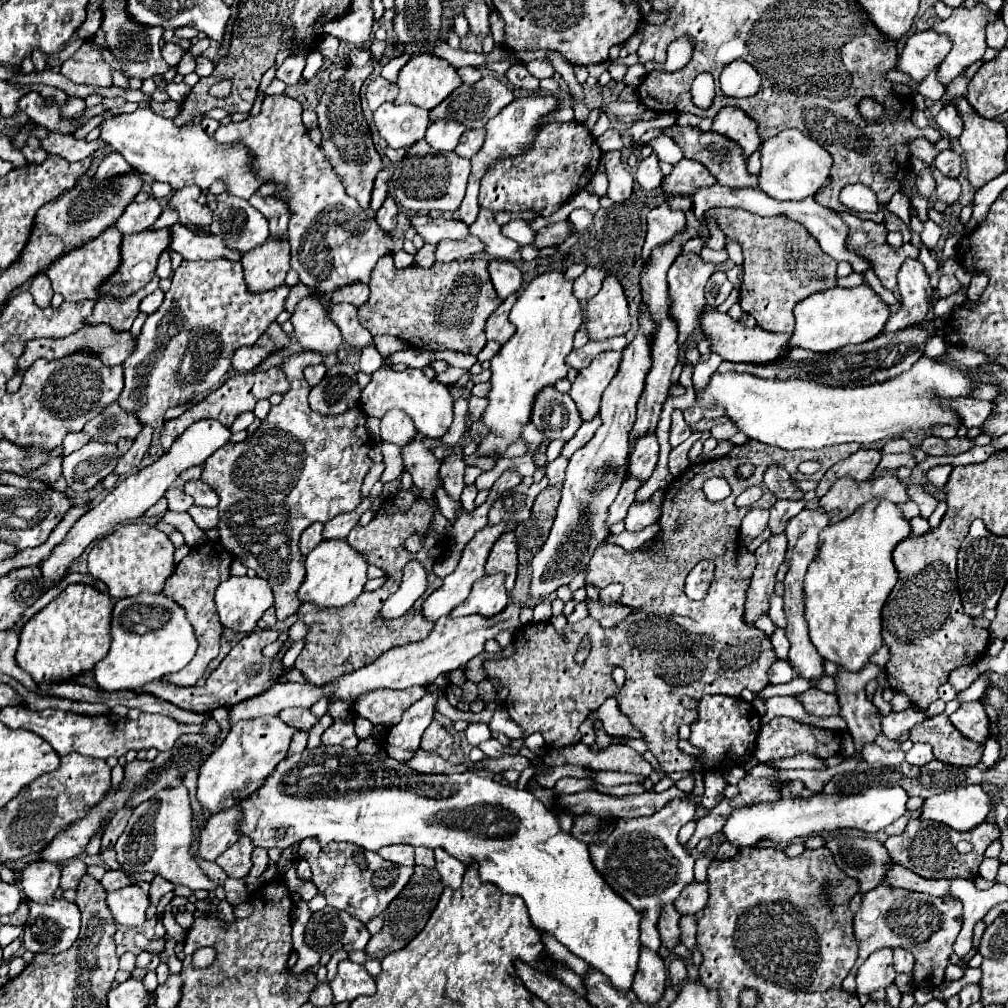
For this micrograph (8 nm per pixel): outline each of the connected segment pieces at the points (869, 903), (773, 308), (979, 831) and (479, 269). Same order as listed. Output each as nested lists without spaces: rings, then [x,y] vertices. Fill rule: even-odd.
[[[877,886],[861,894],[861,906],[855,914],[855,936],[859,942],[859,960],[843,980],[843,990],[855,994],[855,977],[859,966],[869,954],[881,948],[905,948],[917,958],[913,980],[917,988],[937,988],[945,978],[953,942],[961,930],[961,902],[955,898],[933,898],[921,892],[909,892],[893,886]]]
[[[713,208],[711,214],[717,216],[725,236],[737,240],[743,246],[745,262],[739,304],[743,312],[755,318],[759,328],[767,332],[791,334],[795,326],[795,304],[815,292],[837,286],[837,262],[827,264],[829,256],[823,254],[819,242],[805,230],[803,224],[793,222],[787,216],[763,218],[743,208]]]
[[[915,818],[915,820],[909,820],[903,834],[889,836],[885,840],[885,848],[889,850],[891,858],[897,860],[897,864],[905,866],[907,870],[911,870],[911,872],[915,872],[923,878],[947,878],[947,880],[969,878],[969,880],[973,880],[979,874],[977,870],[979,870],[979,864],[983,862],[985,848],[991,842],[995,842],[997,838],[999,838],[999,826],[993,824],[993,822],[983,822],[969,832],[957,832],[957,830],[953,830],[945,824],[939,824],[939,822],[929,822],[929,820]],[[959,840],[969,840],[975,846],[973,852],[969,852],[965,856],[959,854],[955,850]]]
[[[385,256],[377,262],[369,288],[371,296],[369,302],[359,308],[359,322],[371,334],[391,334],[419,350],[479,354],[487,342],[485,322],[503,302],[491,284],[483,258],[435,262],[431,268],[409,266],[397,270],[391,256]]]

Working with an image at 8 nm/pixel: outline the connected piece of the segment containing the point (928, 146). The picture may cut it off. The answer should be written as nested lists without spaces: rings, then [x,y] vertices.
[[[915,138],[913,144],[909,144],[909,150],[911,150],[911,154],[913,154],[915,158],[927,162],[931,168],[935,166],[935,164],[933,164],[933,158],[939,154],[939,150],[935,150],[935,146],[933,146],[931,142],[927,142],[927,140],[923,140],[923,138]]]

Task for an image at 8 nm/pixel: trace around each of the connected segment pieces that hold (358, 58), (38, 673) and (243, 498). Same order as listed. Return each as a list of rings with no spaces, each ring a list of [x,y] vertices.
[[[353,48],[349,52],[349,66],[345,74],[337,82],[329,82],[325,86],[325,92],[315,108],[317,118],[319,118],[319,128],[323,132],[321,148],[325,150],[325,156],[329,156],[337,176],[345,184],[347,194],[357,198],[361,208],[369,208],[373,180],[377,172],[381,170],[381,156],[375,150],[375,144],[371,140],[369,124],[363,116],[361,100],[359,100],[359,88],[363,86],[365,78],[371,76],[375,66],[377,62],[373,62],[369,48]]]
[[[69,584],[23,626],[15,656],[17,664],[29,672],[37,684],[65,682],[73,676],[89,672],[109,652],[111,614],[113,600],[107,592],[99,592],[89,584]]]
[[[317,352],[293,354],[283,362],[283,372],[291,382],[291,390],[283,396],[279,406],[271,406],[269,416],[261,422],[257,432],[247,436],[245,442],[225,444],[207,460],[207,474],[201,474],[201,480],[213,486],[219,496],[219,534],[221,544],[237,556],[237,560],[255,570],[259,578],[265,578],[275,596],[277,618],[287,620],[297,614],[303,604],[297,598],[297,586],[305,578],[305,556],[299,550],[301,532],[317,520],[331,520],[341,512],[351,512],[361,504],[361,484],[363,476],[371,468],[373,460],[369,458],[369,434],[367,434],[367,416],[359,408],[351,408],[339,416],[323,416],[309,408],[307,396],[311,386],[303,378],[303,368],[309,364],[321,364],[323,356]]]

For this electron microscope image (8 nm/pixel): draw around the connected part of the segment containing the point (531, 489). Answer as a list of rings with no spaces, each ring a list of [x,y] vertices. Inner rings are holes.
[[[547,476],[541,482],[535,482],[531,486],[517,486],[513,490],[507,490],[505,494],[501,494],[501,498],[495,500],[495,504],[489,510],[489,522],[497,524],[501,520],[515,520],[515,522],[523,522],[529,518],[531,514],[531,506],[537,498],[537,494],[547,486]]]

